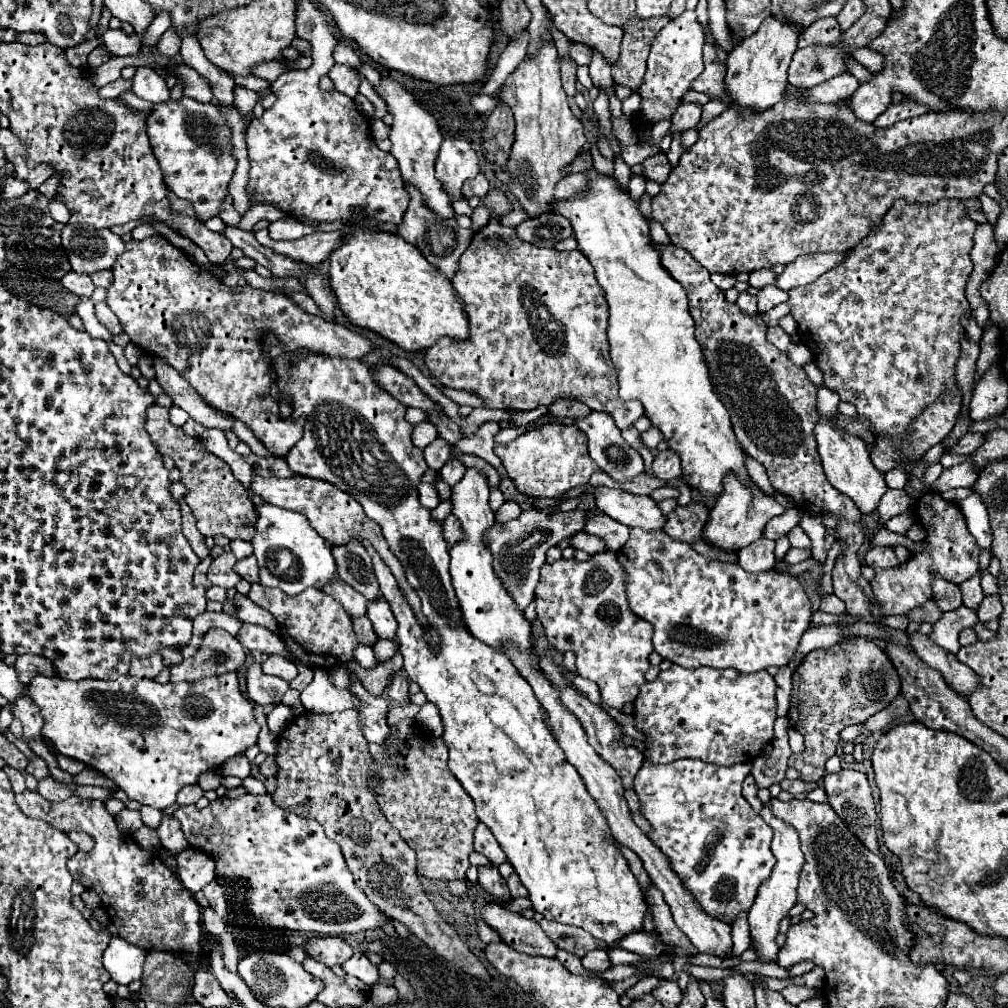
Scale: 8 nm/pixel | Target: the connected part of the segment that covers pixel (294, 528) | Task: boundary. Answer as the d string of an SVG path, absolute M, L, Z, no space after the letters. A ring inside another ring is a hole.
M270 504L256 506L256 514L258 514L258 520L254 524L256 534L258 534L256 540L262 540L262 542L252 542L252 546L254 546L254 556L260 568L262 586L280 588L282 592L296 596L304 592L306 588L320 590L330 578L338 578L330 546L322 542L318 532L312 528L303 514ZM292 566L298 566L298 570L292 570Z

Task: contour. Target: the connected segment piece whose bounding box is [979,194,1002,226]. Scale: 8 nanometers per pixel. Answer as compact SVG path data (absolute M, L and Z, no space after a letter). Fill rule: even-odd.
M986 194L981 195L979 200L982 205L982 211L986 215L988 221L994 226L1002 211L1001 206Z

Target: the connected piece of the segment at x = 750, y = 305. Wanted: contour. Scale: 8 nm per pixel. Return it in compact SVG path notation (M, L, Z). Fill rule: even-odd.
M742 292L742 294L738 296L736 304L738 304L744 312L748 312L748 314L758 314L758 308L756 308L756 296L752 296L752 294L748 294L748 292Z

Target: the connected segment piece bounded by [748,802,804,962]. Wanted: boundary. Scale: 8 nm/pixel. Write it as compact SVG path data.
M770 802L764 804L760 816L774 830L774 838L772 838L770 848L772 848L772 854L776 858L776 864L772 868L770 878L758 890L754 906L748 912L748 924L750 924L752 950L756 952L758 962L776 962L776 954L780 950L780 946L776 944L778 924L788 914L788 910L796 904L796 888L798 888L798 876L800 876L800 868L802 868L802 862L804 862L804 854L800 850L800 840L798 840L798 834L794 830L794 826L778 820L770 810Z

